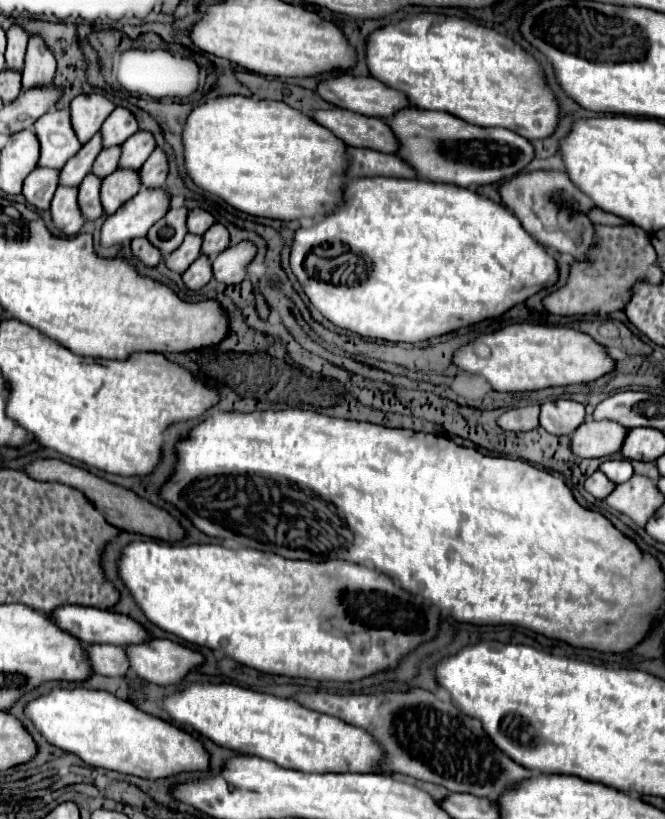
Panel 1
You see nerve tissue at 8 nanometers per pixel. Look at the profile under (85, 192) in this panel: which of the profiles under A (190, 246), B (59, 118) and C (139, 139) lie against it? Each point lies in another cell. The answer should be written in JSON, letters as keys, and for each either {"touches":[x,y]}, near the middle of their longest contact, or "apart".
{"A":"apart","B":"apart","C":"apart"}

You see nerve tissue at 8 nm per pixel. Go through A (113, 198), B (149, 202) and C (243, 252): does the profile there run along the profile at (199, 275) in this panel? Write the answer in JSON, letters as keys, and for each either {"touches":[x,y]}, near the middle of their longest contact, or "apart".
{"A":"apart","B":"apart","C":{"touches":[211,268]}}

